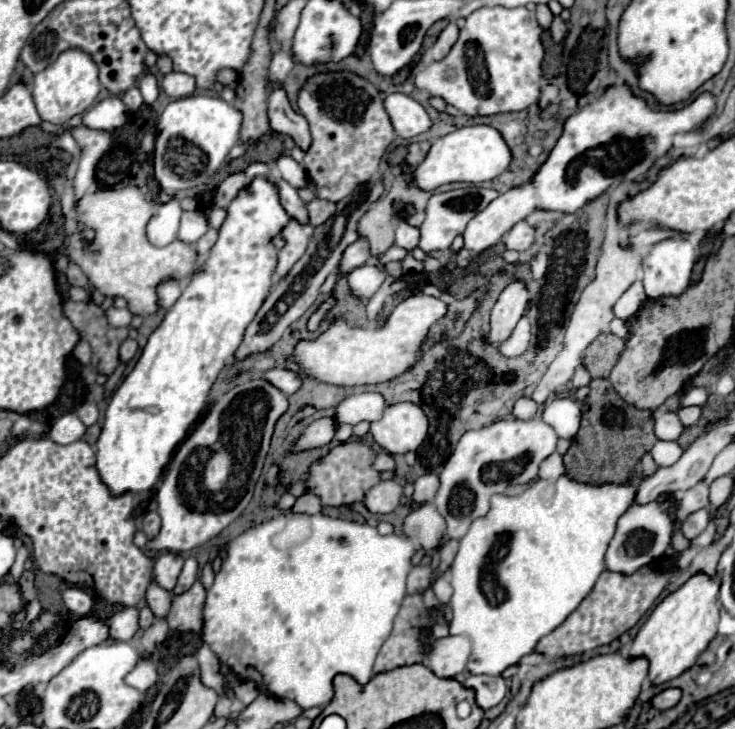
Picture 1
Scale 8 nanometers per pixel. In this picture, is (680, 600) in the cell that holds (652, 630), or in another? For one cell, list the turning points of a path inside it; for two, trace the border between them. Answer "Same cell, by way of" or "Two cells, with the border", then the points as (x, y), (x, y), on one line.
Same cell, by way of (680, 609)

